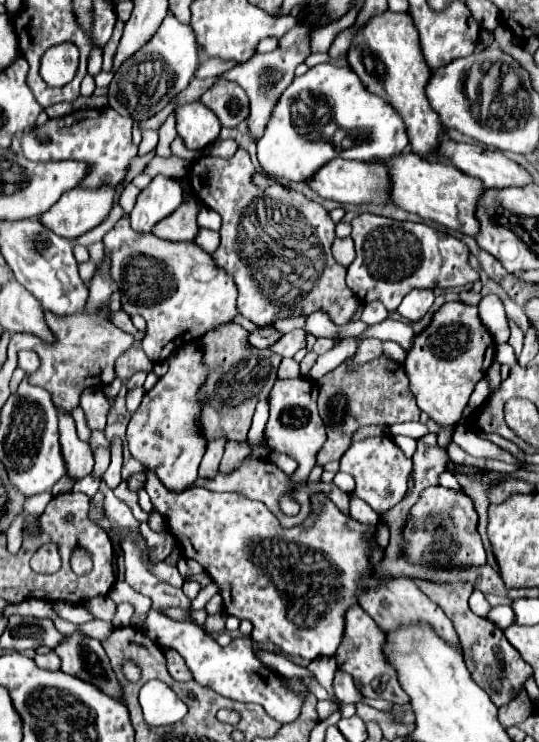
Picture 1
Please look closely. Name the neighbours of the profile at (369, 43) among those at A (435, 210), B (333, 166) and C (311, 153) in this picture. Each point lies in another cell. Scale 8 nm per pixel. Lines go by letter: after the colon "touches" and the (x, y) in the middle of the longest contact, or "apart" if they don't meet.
A: touches (420, 155)
B: apart
C: touches (384, 100)

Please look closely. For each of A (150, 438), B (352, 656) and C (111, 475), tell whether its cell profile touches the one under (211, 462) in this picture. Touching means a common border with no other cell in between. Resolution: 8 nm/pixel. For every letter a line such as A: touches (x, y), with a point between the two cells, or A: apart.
A: touches (202, 457)
B: apart
C: apart

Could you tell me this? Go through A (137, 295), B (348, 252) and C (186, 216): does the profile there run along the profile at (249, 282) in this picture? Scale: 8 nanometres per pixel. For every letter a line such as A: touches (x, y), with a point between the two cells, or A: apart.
A: touches (231, 277)
B: touches (334, 257)
C: touches (198, 199)

